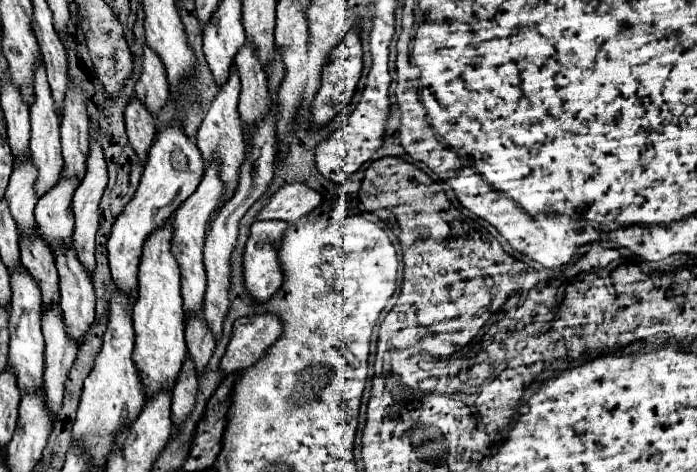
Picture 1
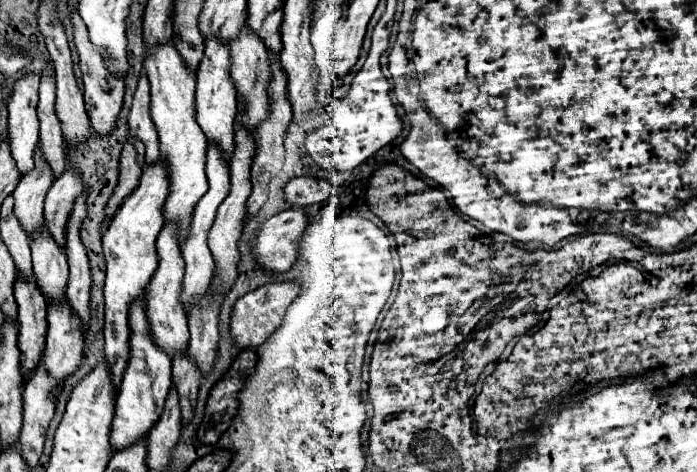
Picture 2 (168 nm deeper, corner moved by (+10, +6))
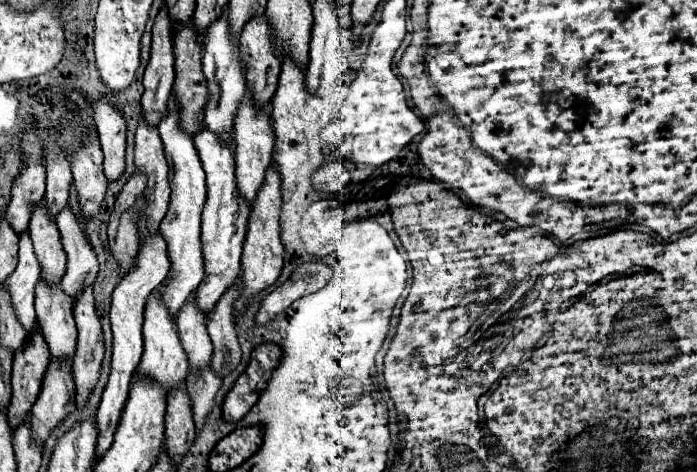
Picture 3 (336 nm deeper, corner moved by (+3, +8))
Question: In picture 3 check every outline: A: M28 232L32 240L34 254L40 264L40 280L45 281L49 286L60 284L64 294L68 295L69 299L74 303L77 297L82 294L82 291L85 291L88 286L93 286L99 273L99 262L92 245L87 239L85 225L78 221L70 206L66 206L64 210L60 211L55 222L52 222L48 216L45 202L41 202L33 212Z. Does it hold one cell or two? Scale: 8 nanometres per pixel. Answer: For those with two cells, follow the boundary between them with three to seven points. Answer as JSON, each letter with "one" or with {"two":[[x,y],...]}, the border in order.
{"A":{"two":[[55,221],[59,233],[59,241],[66,257],[65,270],[59,283]]}}

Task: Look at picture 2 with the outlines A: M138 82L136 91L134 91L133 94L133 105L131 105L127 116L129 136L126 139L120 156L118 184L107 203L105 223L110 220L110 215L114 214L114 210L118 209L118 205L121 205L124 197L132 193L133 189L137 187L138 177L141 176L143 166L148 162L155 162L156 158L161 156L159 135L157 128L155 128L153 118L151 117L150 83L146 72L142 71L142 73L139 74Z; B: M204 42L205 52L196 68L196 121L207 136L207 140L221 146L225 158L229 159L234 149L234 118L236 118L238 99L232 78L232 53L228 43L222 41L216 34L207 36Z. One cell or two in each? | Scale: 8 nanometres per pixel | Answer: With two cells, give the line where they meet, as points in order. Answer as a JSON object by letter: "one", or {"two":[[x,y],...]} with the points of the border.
{"A":{"two":[[129,135],[137,137],[144,144],[144,160],[146,162]]},"B":"one"}

